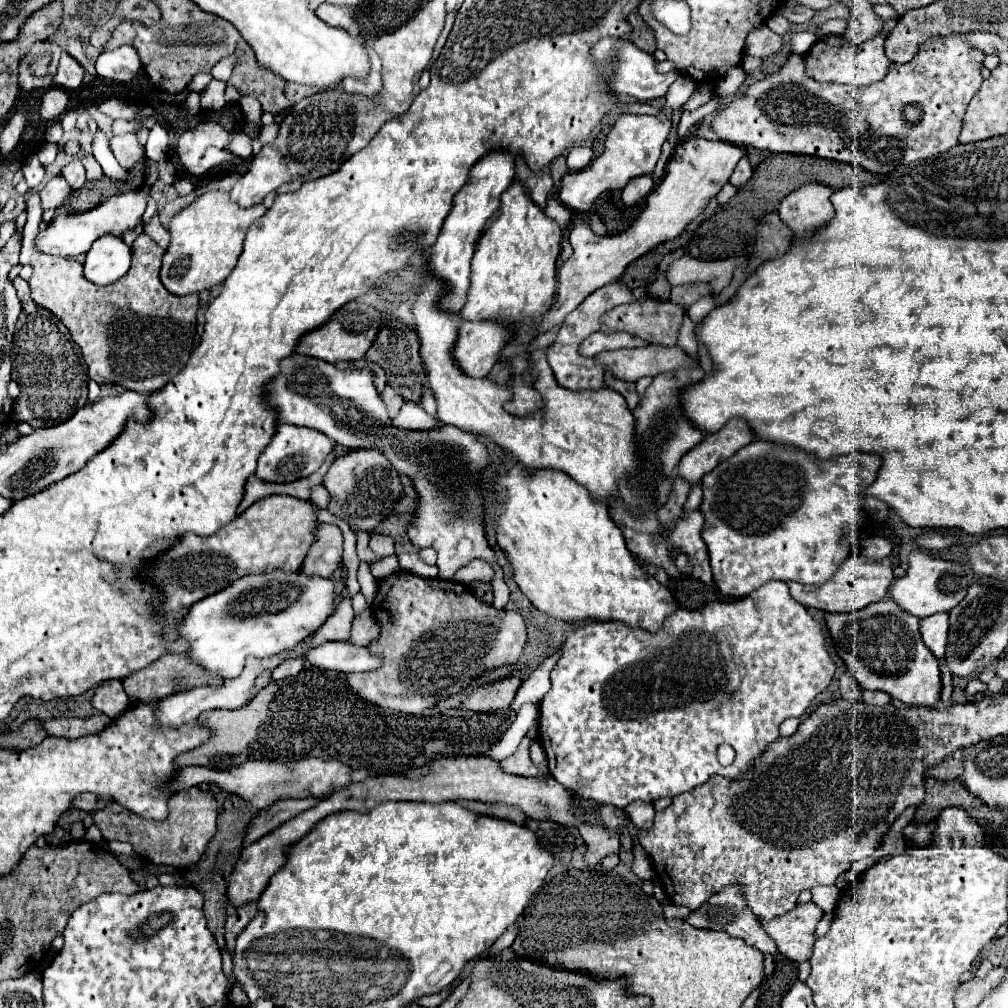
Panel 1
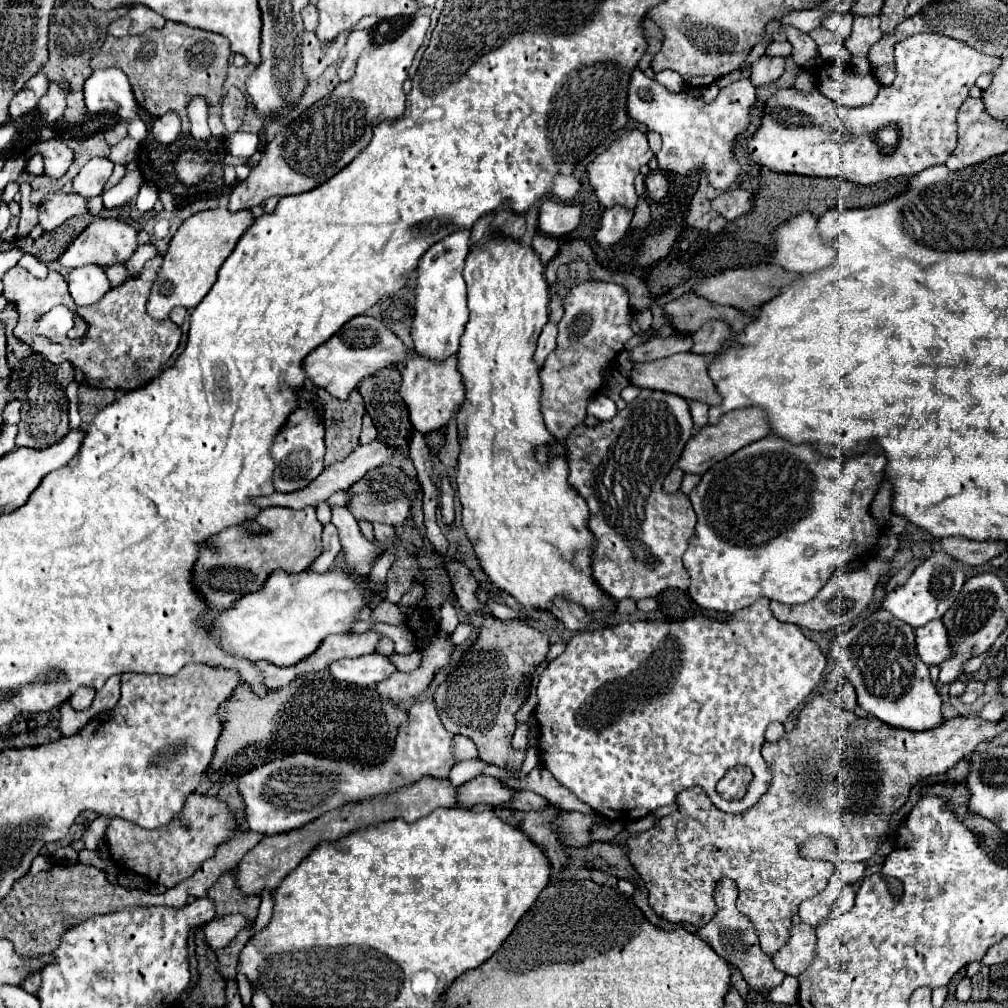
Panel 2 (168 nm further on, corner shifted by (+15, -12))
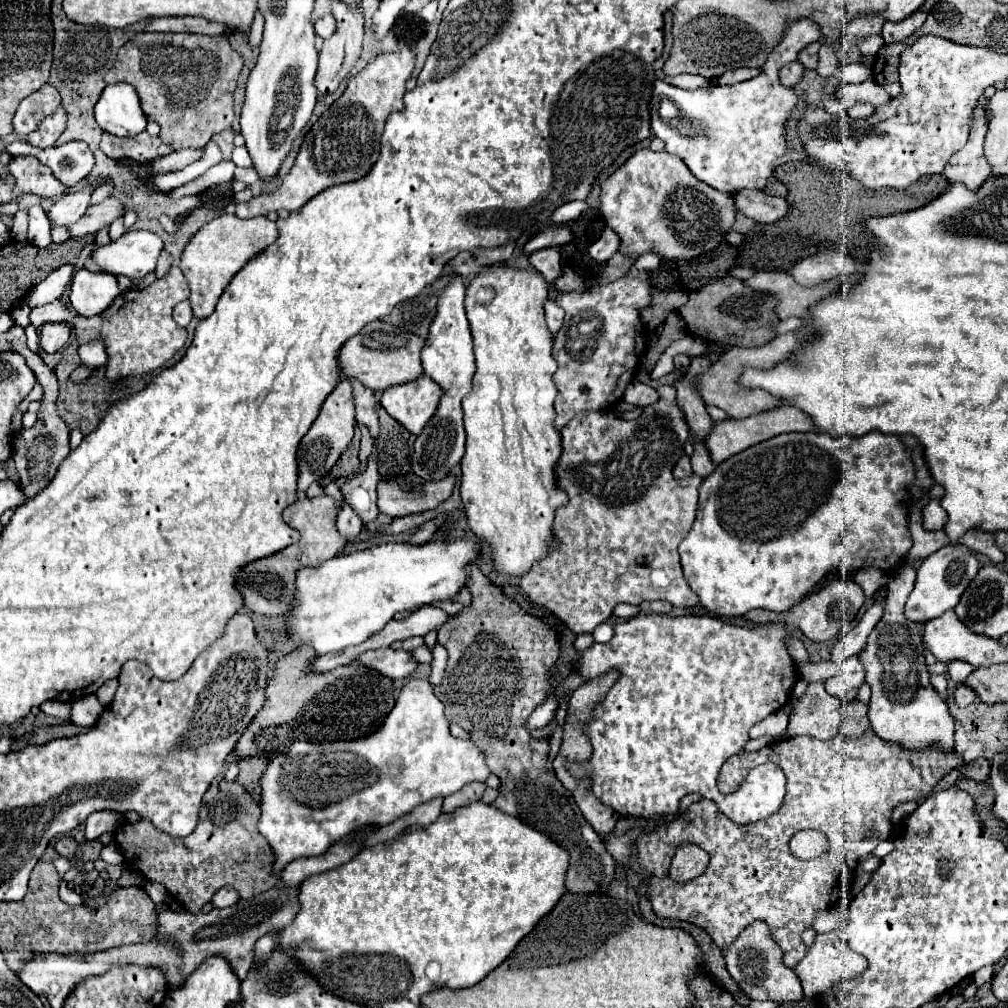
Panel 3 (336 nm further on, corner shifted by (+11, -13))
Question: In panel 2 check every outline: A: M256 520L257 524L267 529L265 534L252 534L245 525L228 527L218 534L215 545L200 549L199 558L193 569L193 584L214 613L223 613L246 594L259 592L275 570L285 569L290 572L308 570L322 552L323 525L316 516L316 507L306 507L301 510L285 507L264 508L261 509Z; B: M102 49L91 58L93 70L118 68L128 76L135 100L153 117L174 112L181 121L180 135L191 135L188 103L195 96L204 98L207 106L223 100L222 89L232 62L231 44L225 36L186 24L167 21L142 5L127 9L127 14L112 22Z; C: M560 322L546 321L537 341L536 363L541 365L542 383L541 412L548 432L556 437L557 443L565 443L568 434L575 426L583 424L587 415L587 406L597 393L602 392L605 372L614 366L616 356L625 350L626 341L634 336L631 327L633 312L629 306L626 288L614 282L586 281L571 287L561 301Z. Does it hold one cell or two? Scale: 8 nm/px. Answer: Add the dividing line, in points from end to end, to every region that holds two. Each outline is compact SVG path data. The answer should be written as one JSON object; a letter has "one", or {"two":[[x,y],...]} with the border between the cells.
{"A":"one","B":{"two":[[166,20],[161,27],[147,29],[142,33],[122,36],[109,35]]},"C":{"two":[[558,324],[556,344],[546,356],[542,365]]}}

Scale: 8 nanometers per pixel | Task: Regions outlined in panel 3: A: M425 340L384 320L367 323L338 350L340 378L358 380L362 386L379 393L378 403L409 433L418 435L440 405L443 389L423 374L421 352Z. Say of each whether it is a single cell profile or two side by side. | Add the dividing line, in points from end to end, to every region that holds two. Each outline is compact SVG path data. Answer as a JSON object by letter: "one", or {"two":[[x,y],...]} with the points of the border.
{"A":{"two":[[423,374],[406,382],[389,386],[379,393]]}}

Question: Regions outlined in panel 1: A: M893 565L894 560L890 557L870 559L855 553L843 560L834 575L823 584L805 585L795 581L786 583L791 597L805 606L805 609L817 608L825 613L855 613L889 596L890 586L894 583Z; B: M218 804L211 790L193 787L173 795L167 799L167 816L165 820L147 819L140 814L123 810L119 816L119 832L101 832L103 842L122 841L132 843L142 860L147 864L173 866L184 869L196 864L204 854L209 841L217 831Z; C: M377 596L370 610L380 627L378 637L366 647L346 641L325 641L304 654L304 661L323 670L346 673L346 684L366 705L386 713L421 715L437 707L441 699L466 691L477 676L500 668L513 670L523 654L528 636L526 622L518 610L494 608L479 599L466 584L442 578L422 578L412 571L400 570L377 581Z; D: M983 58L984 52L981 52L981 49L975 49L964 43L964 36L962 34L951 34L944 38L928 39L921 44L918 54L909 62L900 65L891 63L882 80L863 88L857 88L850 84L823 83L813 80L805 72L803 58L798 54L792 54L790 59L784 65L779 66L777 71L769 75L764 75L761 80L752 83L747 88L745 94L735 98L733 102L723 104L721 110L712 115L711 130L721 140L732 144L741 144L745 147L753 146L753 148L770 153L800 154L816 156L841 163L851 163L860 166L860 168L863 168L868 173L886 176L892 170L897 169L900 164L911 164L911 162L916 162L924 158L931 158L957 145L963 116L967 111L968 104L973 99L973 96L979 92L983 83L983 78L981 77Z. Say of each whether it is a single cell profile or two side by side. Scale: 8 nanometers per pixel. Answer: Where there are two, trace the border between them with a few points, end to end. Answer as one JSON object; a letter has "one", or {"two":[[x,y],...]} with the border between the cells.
{"A":"one","B":"one","C":{"two":[[366,646],[371,653],[379,658],[381,663],[376,668],[370,670],[346,673]]},"D":"one"}

